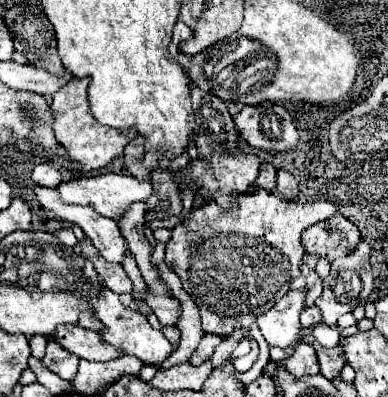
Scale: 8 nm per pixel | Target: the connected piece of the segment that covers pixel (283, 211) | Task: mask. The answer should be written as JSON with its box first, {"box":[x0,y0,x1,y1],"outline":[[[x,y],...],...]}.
{"box":[166,187,338,337],"outline":[[[254,187],[254,193],[244,193],[236,199],[236,207],[224,211],[220,205],[202,205],[194,209],[182,223],[172,229],[172,237],[166,243],[166,263],[180,277],[182,287],[190,293],[202,317],[202,331],[228,337],[236,325],[252,329],[256,315],[268,311],[290,287],[290,281],[300,275],[300,263],[304,247],[300,235],[306,227],[334,217],[338,207],[330,201],[294,203],[266,189]]]}

